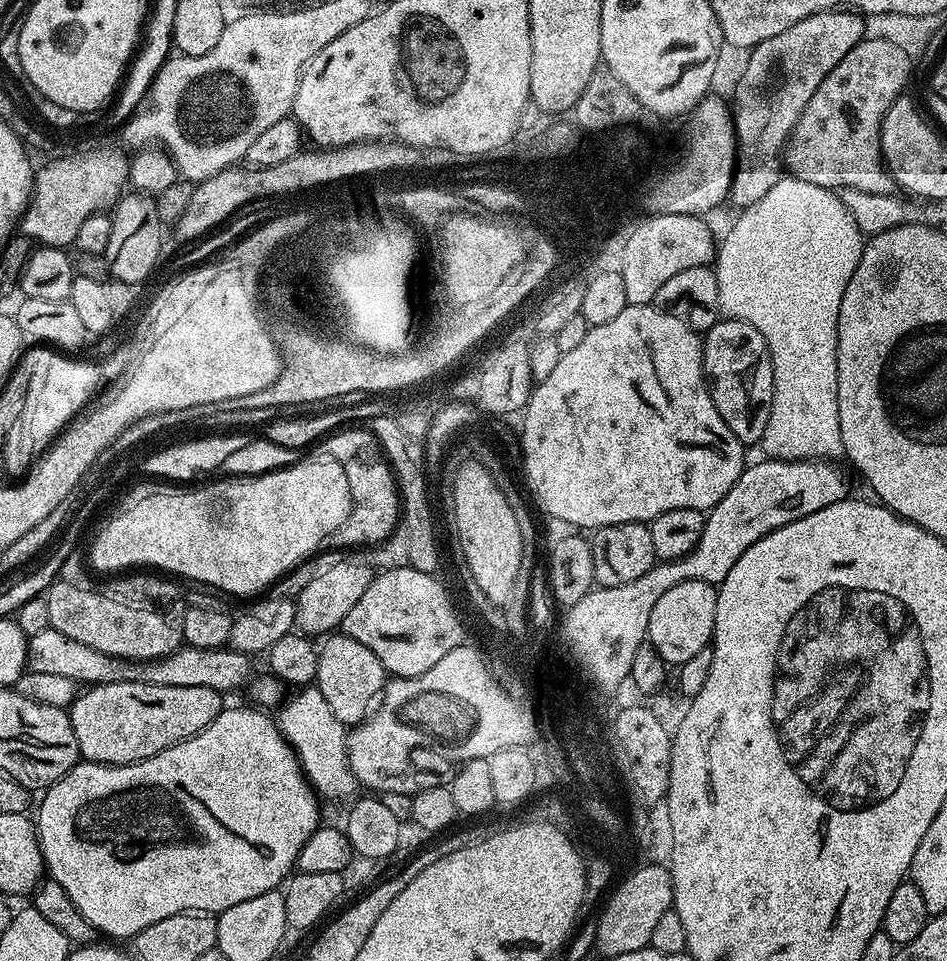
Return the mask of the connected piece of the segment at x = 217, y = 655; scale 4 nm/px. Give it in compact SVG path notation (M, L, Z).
M51 626L42 634L34 634L28 638L28 668L31 671L70 678L77 686L138 682L154 686L182 686L183 688L206 686L215 692L227 694L235 688L243 689L249 683L253 675L251 662L252 660L247 655L233 651L228 646L223 648L181 646L170 656L144 663L116 660L113 656L106 656L98 650L90 650L90 646L82 646L82 642L74 642L74 638L66 638L66 634L58 634L58 630L54 630Z

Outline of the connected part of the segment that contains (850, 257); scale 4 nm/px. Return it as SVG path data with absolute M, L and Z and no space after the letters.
M791 174L781 175L780 180L761 200L751 208L739 213L736 225L728 232L725 240L721 239L714 261L714 271L718 282L718 302L721 313L729 320L741 320L758 330L768 343L768 356L774 370L774 394L766 430L762 441L763 455L773 460L826 460L836 462L844 456L844 447L840 441L840 419L838 418L838 366L836 351L838 350L838 310L842 302L842 294L846 294L846 286L858 270L858 262L864 253L866 236L861 232L857 222L851 217L850 210L843 204L841 197L833 189L814 186L810 182L802 182Z

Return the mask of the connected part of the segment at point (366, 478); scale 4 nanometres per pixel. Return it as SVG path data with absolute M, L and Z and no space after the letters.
M361 458L344 464L346 483L350 486L352 509L343 526L330 537L330 544L336 548L360 550L364 543L356 540L356 532L385 532L389 537L395 533L401 517L401 495L397 479L389 465L383 459Z

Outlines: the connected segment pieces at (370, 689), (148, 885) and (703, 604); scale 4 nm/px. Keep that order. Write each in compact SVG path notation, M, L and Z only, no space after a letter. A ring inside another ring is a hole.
M343 634L329 635L319 645L318 651L320 653L318 674L314 684L320 689L326 706L330 706L334 718L338 718L340 724L345 726L363 724L384 691L386 673L382 662L374 654L374 650Z
M247 706L248 708L228 708L225 707L214 722L210 722L210 726L206 726L197 736L191 736L189 740L183 740L180 744L170 746L166 750L162 750L158 754L154 754L145 760L139 760L136 764L94 764L91 762L77 762L73 768L64 776L60 777L51 788L43 793L44 801L40 804L40 813L34 816L36 826L36 834L40 837L40 849L44 855L44 867L47 875L51 879L58 882L58 886L62 886L62 890L66 890L66 894L70 894L70 902L74 902L74 906L78 906L78 910L82 914L82 918L92 925L97 933L105 932L108 936L128 936L134 938L142 930L146 930L146 926L154 926L154 922L162 922L162 918L170 918L177 916L183 912L191 912L193 914L219 914L225 912L230 906L238 906L238 902L246 902L246 898L258 898L258 894L266 894L267 892L277 891L289 879L290 873L296 868L296 859L302 850L302 846L306 846L306 842L316 833L316 829L321 827L320 820L320 804L318 793L311 784L308 783L308 777L304 775L304 769L300 767L300 758L296 755L296 751L292 749L292 745L284 739L284 733L280 731L277 721L272 720L267 711L261 710L256 706Z
M687 580L678 586L670 586L658 598L654 610L650 610L647 643L653 644L665 665L679 666L690 662L694 654L709 647L716 621L716 593L713 585L701 580Z

